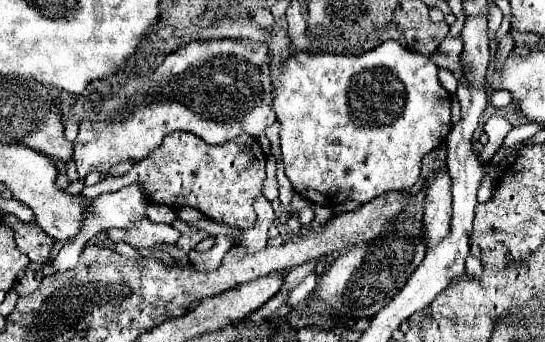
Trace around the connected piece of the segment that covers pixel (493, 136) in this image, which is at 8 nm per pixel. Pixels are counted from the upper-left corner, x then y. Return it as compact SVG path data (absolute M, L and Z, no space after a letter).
M496 115L496 117L490 117L490 119L486 121L484 133L488 133L488 145L478 153L478 157L480 157L482 163L492 161L492 155L500 149L502 141L504 141L504 137L508 135L510 129L512 129L512 125L510 125L504 117L498 117L498 115Z

